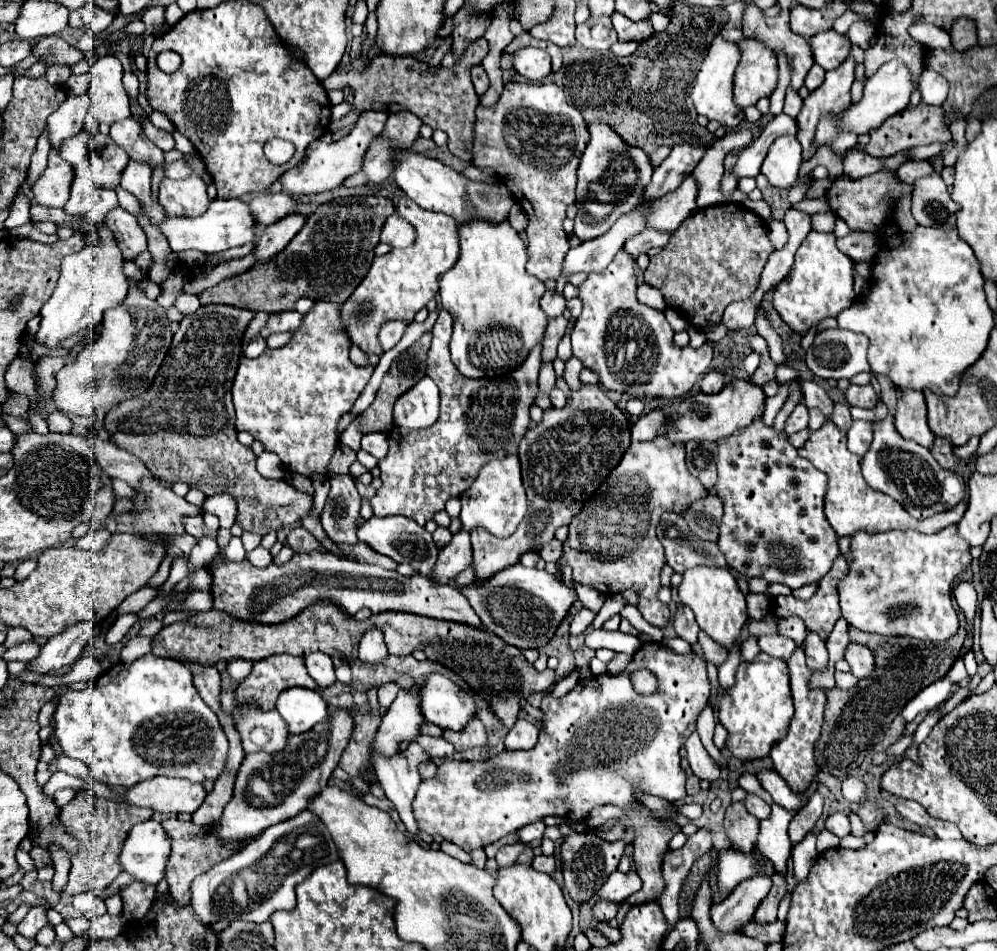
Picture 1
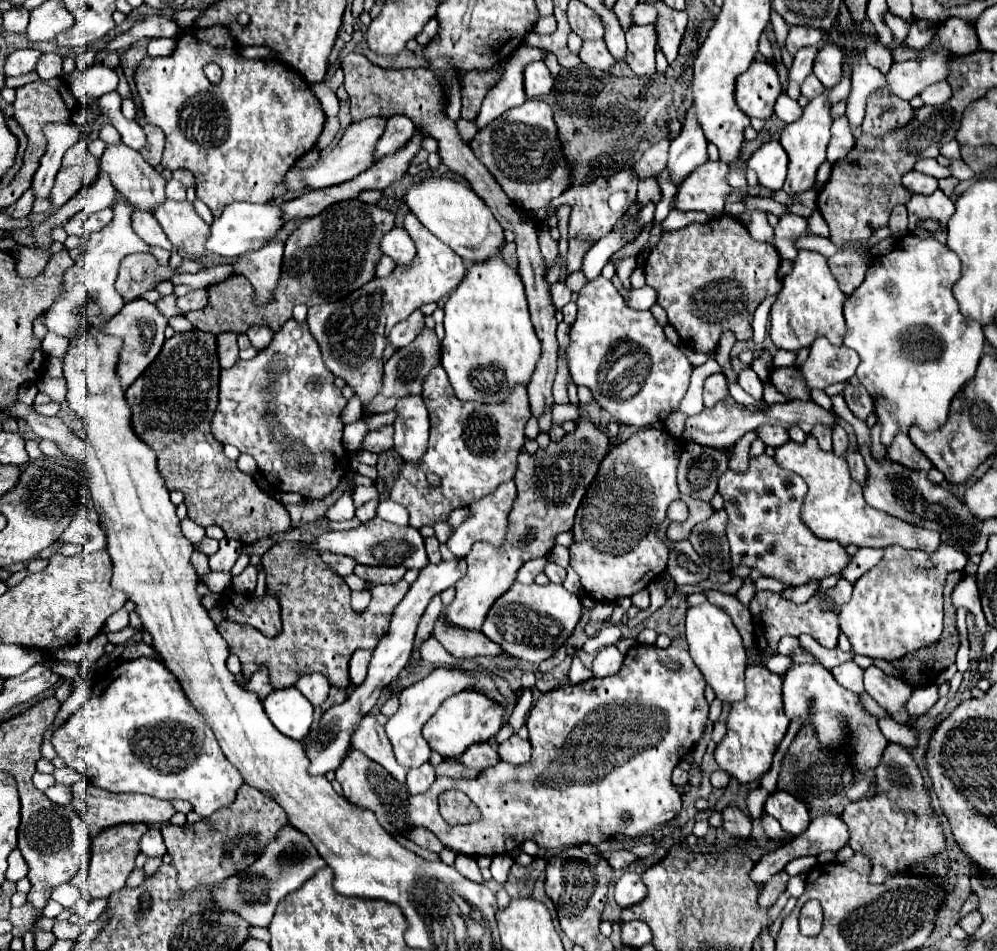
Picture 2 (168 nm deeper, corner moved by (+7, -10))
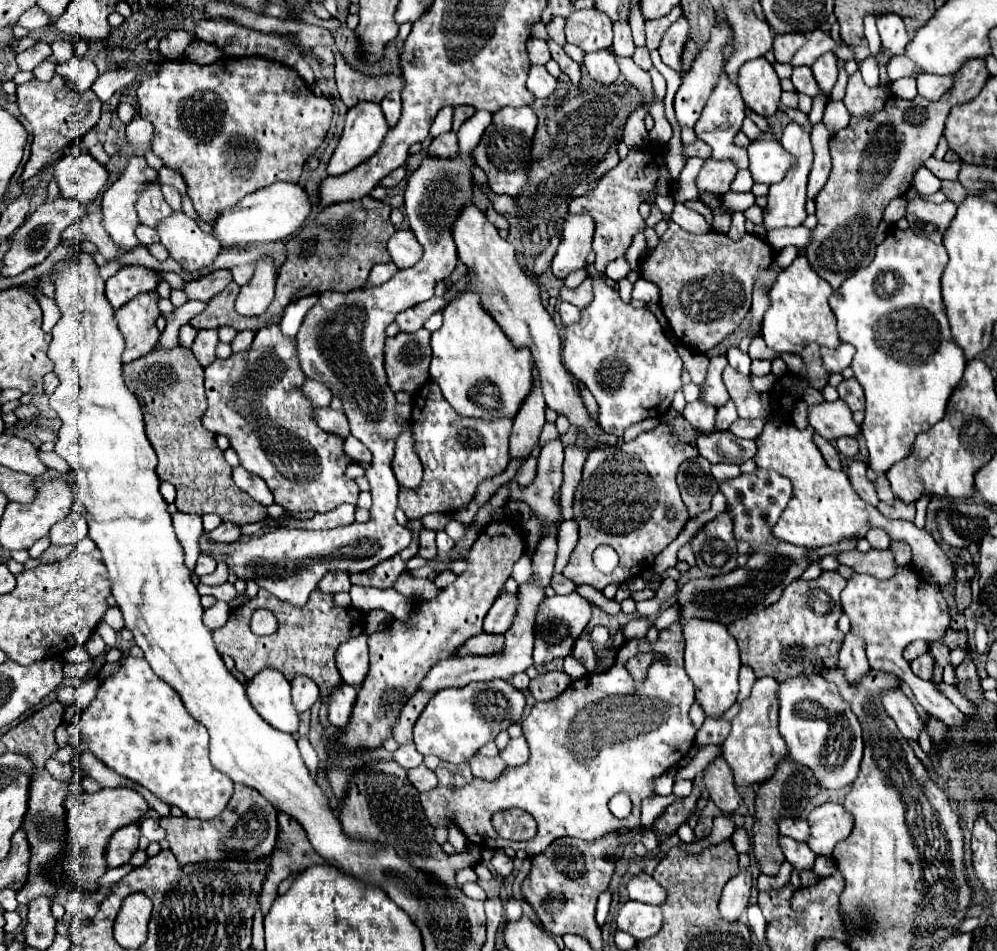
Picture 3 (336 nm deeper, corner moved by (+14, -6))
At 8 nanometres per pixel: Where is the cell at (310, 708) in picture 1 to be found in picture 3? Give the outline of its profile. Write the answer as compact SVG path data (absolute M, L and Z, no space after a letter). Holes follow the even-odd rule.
M262 670L256 680L246 684L248 700L254 710L276 730L294 734L300 726L300 714L292 704L290 682L278 670Z

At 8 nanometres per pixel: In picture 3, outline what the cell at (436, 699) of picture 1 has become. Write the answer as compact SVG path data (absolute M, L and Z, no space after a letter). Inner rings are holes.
M506 680L472 682L464 688L448 688L436 692L436 696L422 710L414 724L414 744L424 756L434 754L444 762L460 764L476 754L488 740L494 740L500 730L520 722L526 706L526 698L520 690L512 688Z

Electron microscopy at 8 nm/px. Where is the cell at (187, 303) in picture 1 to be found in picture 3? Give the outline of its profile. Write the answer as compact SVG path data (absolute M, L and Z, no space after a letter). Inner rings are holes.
M216 270L208 276L202 276L200 280L194 282L186 282L184 292L188 296L188 300L200 300L200 302L208 302L210 298L214 298L218 292L222 292L228 282L232 282L232 276L228 270Z

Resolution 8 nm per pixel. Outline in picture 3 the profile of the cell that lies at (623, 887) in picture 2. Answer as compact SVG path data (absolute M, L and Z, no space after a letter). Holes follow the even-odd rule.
M640 872L638 876L630 878L626 884L626 892L630 900L638 900L644 904L660 904L666 898L664 888L646 872Z

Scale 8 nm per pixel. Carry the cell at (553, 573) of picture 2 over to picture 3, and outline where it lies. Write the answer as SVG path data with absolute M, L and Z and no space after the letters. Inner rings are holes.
M554 574L552 580L550 580L550 586L554 588L556 594L570 594L570 592L574 592L574 588L576 588L576 584L570 582L568 578L564 578L562 574Z

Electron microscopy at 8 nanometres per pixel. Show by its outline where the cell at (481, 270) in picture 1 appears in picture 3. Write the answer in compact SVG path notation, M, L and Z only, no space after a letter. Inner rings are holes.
M464 292L444 310L444 324L432 332L430 378L440 386L444 398L462 416L502 418L514 416L532 388L530 348L516 348L498 322L482 306L478 292Z

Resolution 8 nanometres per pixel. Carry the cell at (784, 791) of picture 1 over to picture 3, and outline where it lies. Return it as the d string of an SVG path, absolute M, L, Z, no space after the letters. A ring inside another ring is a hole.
M778 818L778 830L784 836L790 836L798 842L806 842L808 838L808 824L800 818Z

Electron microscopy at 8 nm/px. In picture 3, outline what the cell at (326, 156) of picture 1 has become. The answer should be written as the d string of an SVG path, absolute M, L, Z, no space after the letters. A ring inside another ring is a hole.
M362 102L360 106L350 108L348 114L346 114L344 132L342 132L342 136L338 140L338 146L336 146L334 154L332 154L332 158L328 160L326 174L328 176L338 176L338 174L344 174L344 172L356 168L364 160L368 160L380 148L386 132L388 132L388 126L384 122L384 114L382 114L382 110L380 110L378 104L374 104L374 102Z

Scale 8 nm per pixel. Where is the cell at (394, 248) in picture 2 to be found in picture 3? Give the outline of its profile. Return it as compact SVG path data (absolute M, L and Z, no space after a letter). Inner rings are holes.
M398 228L394 236L388 240L388 254L398 268L408 268L420 260L422 246L416 242L412 230Z

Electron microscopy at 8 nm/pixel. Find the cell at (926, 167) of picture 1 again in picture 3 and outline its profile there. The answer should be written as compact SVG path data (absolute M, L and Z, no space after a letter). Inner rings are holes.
M918 168L916 174L914 174L914 184L912 184L920 194L928 196L928 194L934 194L940 190L940 180L928 172L926 168Z

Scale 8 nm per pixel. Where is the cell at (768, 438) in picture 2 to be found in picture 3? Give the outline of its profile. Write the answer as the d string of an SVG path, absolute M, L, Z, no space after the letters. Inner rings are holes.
M738 418L732 426L730 426L730 432L740 436L740 438L758 438L762 434L766 426L766 420L764 418L754 418L754 420L744 420L744 418Z

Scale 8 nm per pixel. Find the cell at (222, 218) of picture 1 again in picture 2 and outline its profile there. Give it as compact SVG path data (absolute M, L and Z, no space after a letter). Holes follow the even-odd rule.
M233 202L225 208L221 218L211 224L211 236L207 240L207 248L213 254L221 254L225 258L237 258L251 250L261 248L265 242L275 238L283 228L283 214L279 204L247 204Z

